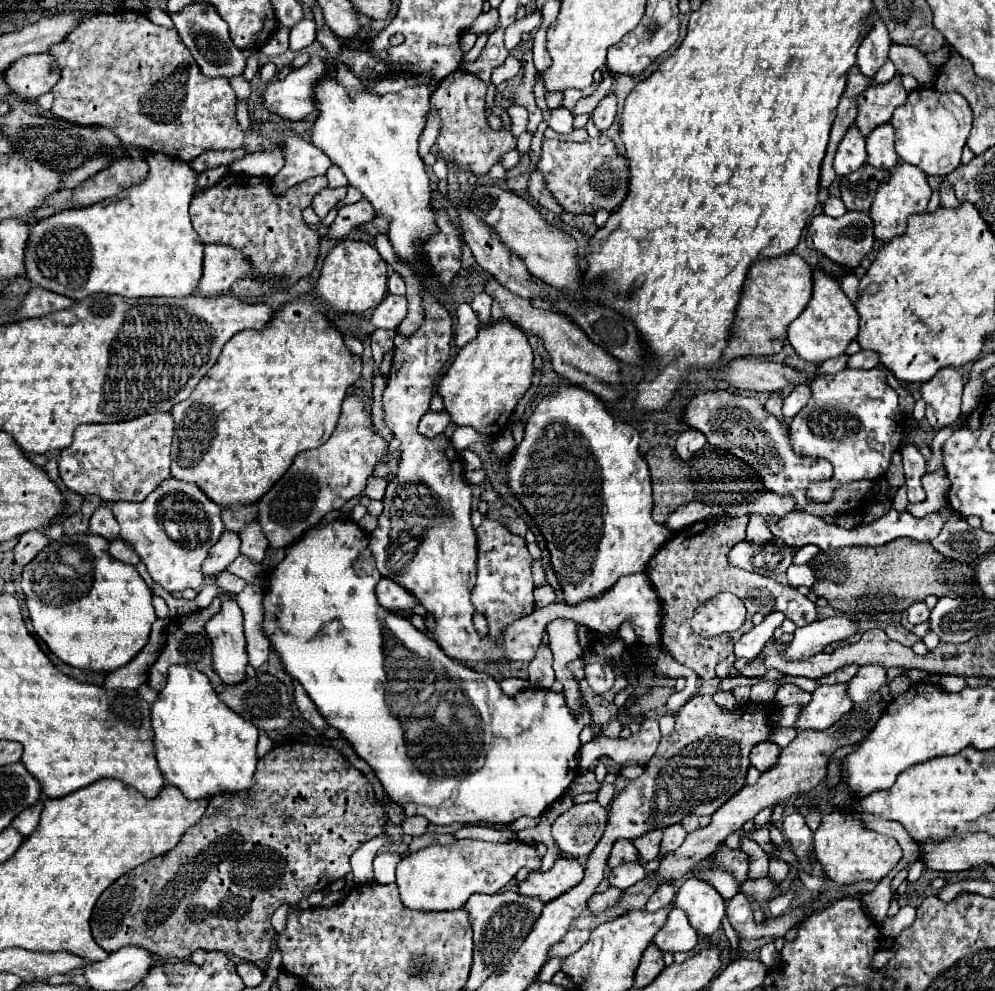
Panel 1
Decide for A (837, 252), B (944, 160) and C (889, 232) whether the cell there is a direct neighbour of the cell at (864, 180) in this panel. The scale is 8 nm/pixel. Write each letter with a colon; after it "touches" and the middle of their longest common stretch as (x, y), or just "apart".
A: touches (857, 210)
B: apart
C: touches (877, 190)

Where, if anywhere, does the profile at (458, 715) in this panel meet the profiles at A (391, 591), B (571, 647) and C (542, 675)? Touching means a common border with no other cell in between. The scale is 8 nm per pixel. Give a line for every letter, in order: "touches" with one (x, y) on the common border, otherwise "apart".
A: touches (382, 605)
B: touches (566, 699)
C: touches (540, 688)

